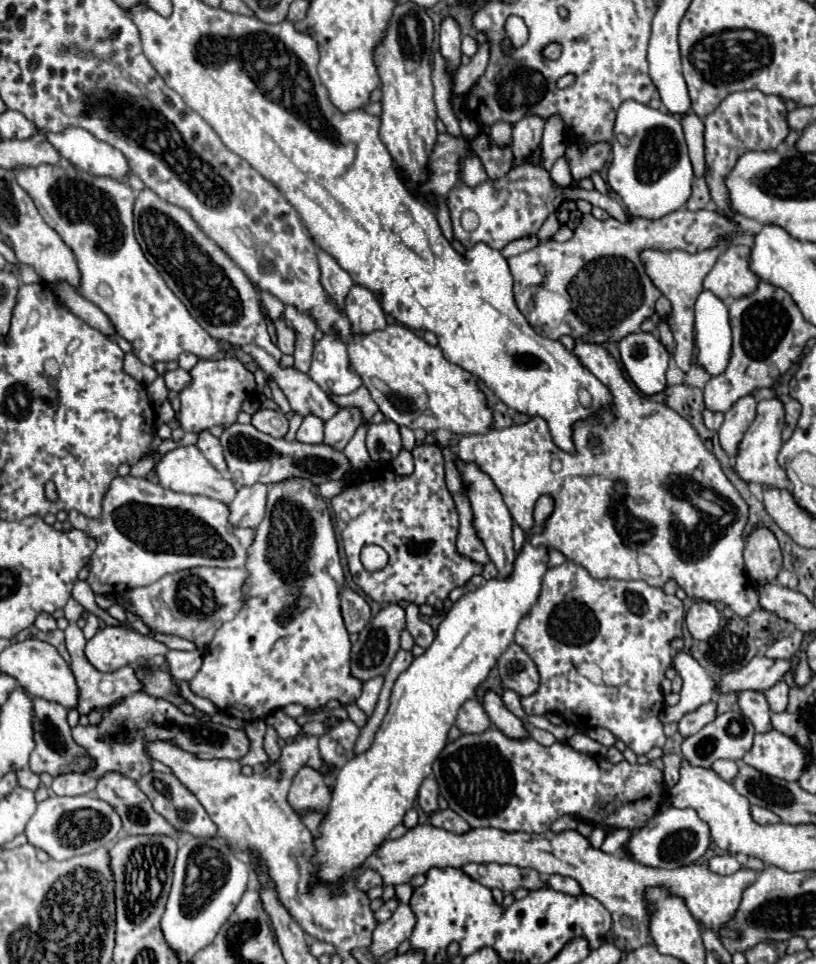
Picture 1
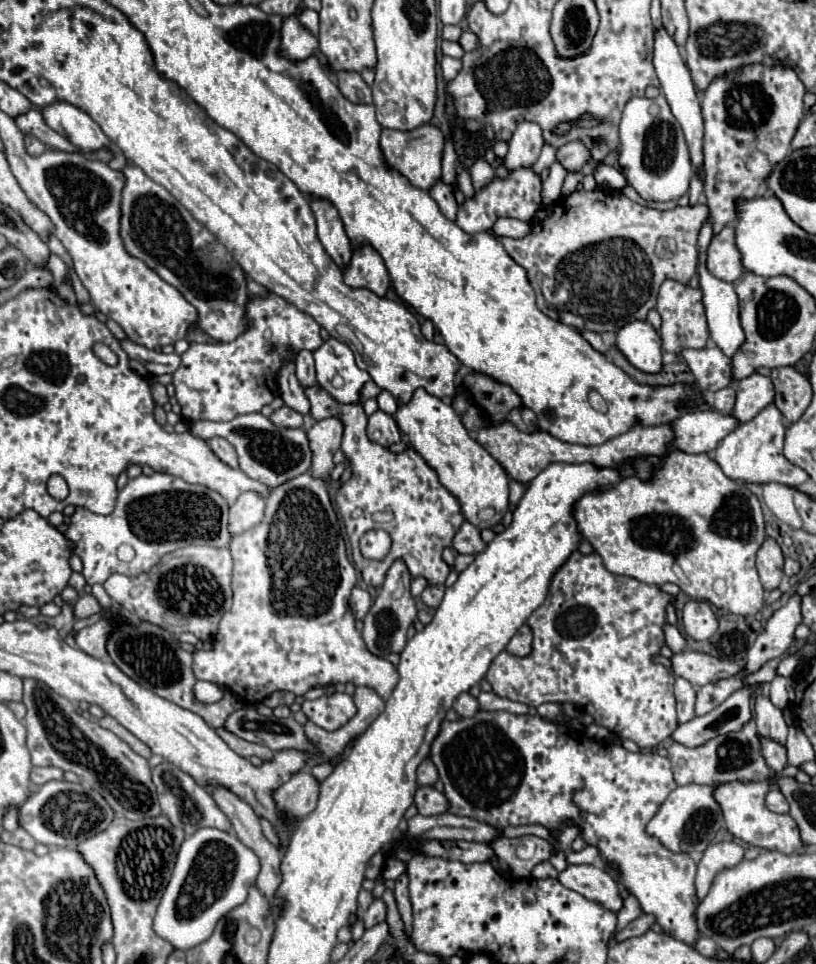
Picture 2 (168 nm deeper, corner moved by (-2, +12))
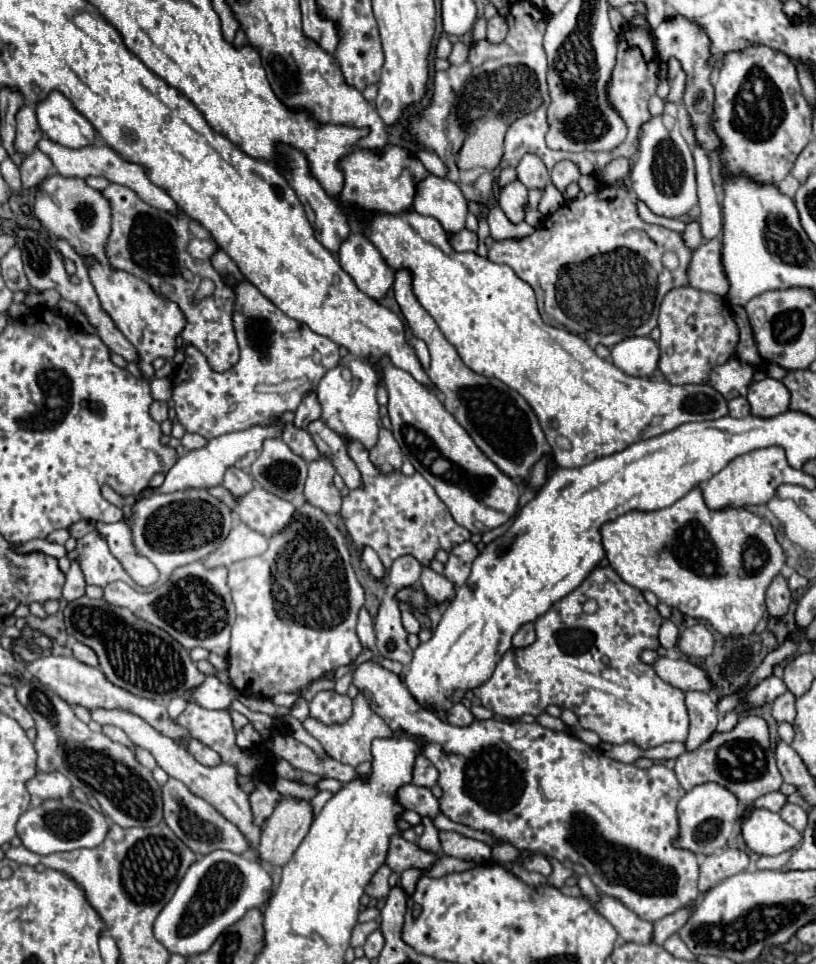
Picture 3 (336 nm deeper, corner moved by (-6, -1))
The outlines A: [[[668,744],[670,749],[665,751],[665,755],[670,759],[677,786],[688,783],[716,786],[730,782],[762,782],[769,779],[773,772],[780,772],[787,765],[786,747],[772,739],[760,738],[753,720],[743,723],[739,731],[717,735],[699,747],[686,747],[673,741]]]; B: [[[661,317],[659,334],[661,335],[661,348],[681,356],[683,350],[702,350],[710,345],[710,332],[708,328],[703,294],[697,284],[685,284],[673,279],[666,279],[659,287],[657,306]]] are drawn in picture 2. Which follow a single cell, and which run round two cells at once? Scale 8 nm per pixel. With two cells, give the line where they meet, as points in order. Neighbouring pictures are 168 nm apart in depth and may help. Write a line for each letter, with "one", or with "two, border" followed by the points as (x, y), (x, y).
A: two, border (761, 738), (761, 752), (767, 767), (772, 772)
B: one

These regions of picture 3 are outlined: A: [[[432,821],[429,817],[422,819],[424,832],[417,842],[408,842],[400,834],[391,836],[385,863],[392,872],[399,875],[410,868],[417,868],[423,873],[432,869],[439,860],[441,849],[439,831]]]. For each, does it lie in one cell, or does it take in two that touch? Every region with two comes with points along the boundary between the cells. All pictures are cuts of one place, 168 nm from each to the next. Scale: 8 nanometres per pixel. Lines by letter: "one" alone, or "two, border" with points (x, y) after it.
A: two, border (416, 843), (423, 849), (439, 853)

